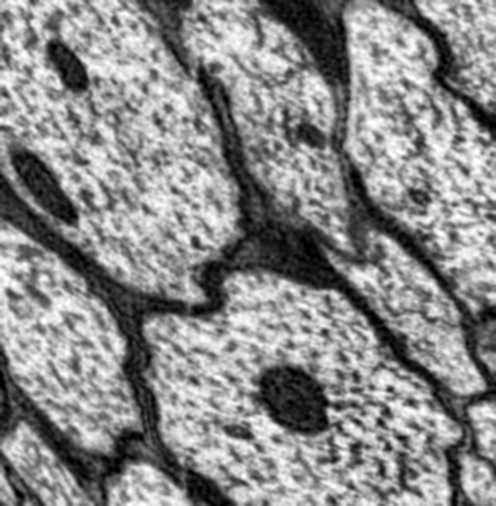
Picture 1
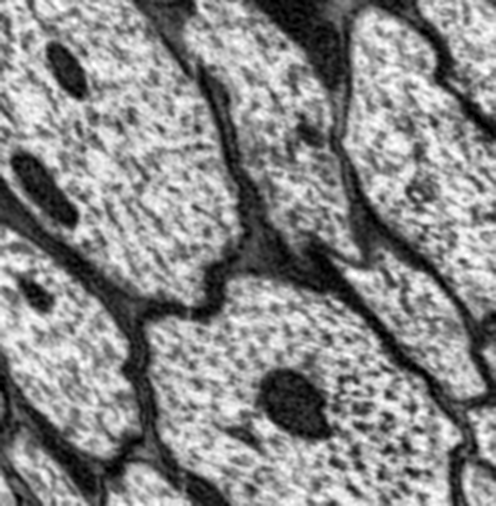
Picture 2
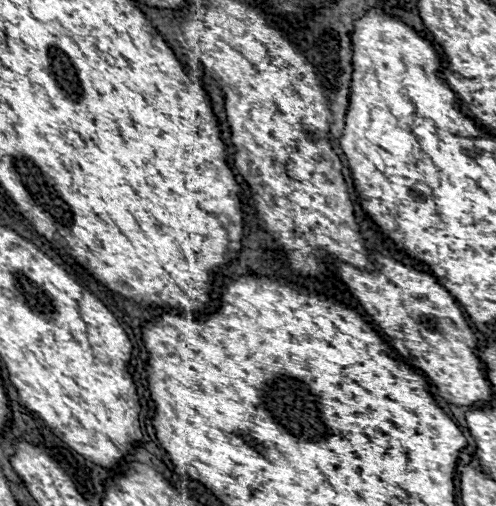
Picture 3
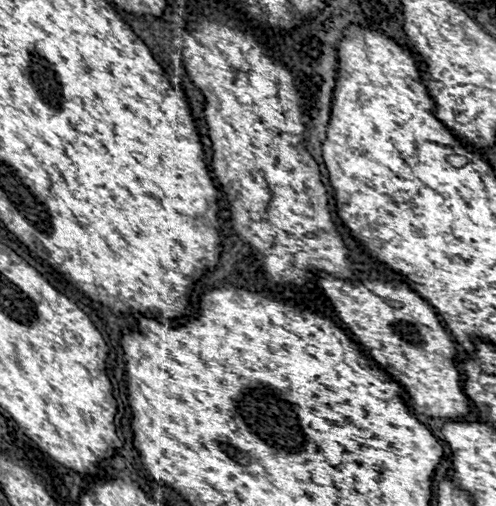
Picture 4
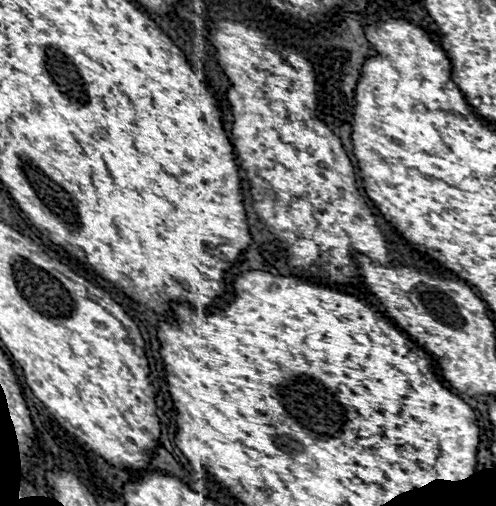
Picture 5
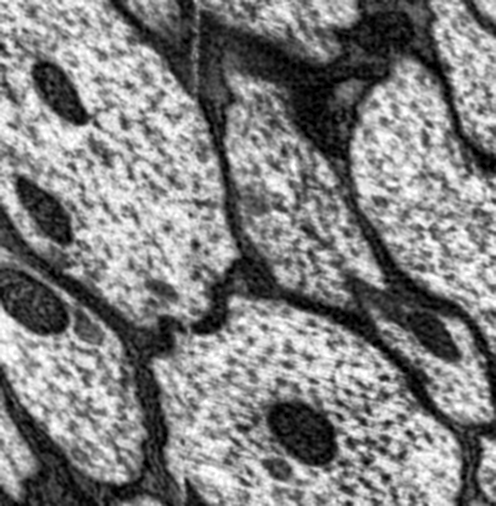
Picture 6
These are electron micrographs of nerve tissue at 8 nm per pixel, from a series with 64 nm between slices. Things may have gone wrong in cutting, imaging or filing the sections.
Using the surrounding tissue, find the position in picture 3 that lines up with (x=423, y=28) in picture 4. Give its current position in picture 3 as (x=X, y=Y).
(x=441, y=20)

